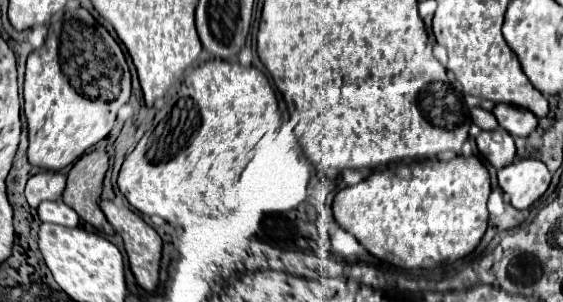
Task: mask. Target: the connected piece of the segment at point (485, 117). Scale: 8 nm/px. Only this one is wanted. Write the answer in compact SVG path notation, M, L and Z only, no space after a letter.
M474 107L474 109L470 109L470 115L472 115L474 125L478 125L480 129L488 129L488 131L492 131L492 129L498 127L498 121L494 119L494 115L492 115L490 111L482 109L482 107Z

